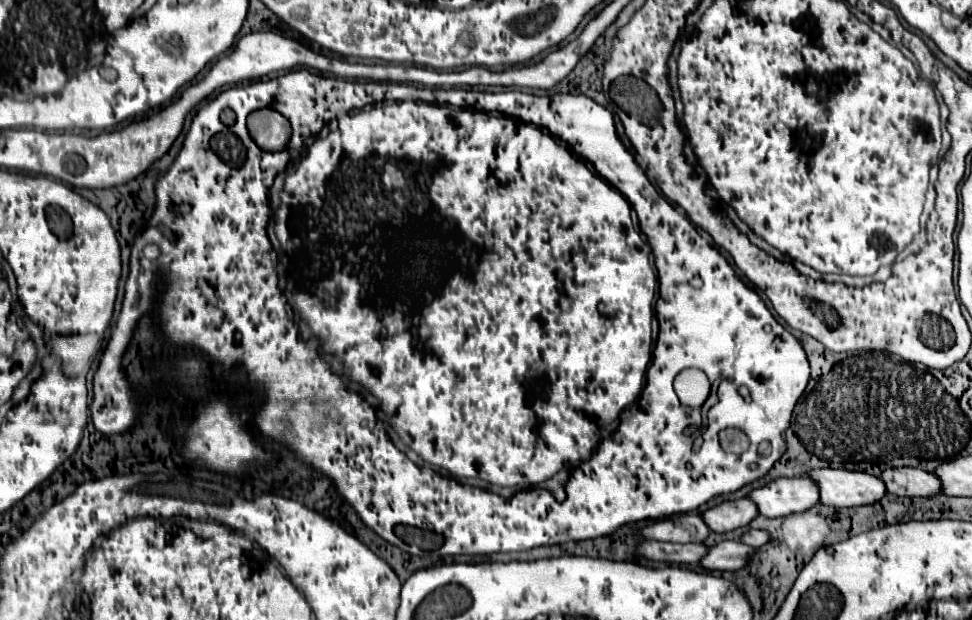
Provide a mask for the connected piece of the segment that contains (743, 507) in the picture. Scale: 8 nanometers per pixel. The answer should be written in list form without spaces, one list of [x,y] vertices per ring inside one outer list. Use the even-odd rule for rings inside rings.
[[[736,499],[736,501],[724,501],[712,509],[706,509],[700,513],[704,523],[714,533],[728,533],[738,527],[746,527],[754,517],[758,515],[758,509],[748,499]]]

